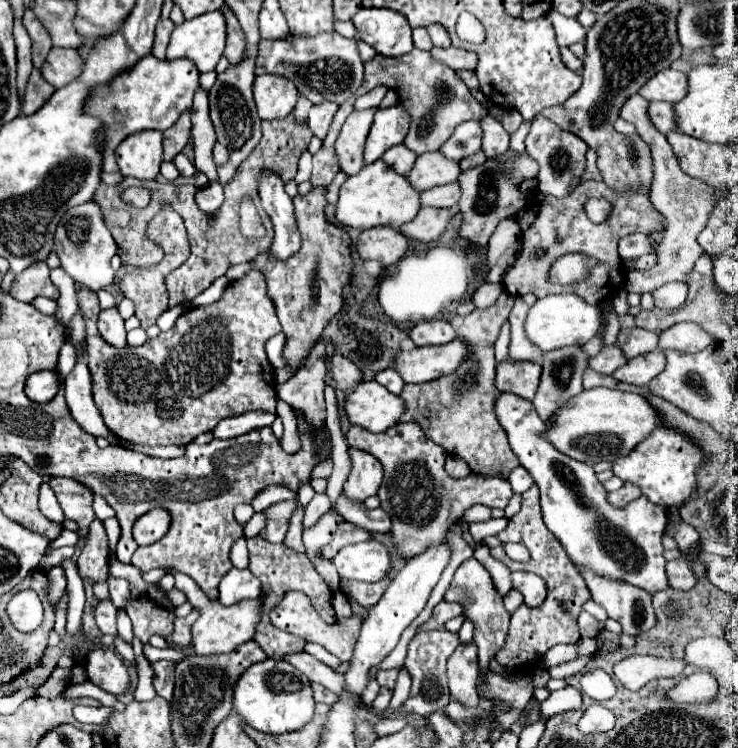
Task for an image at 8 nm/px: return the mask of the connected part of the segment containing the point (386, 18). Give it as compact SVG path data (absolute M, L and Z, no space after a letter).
M360 8L352 18L356 26L356 36L368 42L382 56L402 56L408 54L412 46L412 28L394 10L386 8Z

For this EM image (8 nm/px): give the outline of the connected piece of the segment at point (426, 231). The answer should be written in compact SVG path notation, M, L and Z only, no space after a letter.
M422 208L414 220L410 220L408 224L402 224L398 228L398 232L410 240L418 240L418 242L434 242L442 236L446 224L450 220L450 212L448 210L440 210L440 208Z

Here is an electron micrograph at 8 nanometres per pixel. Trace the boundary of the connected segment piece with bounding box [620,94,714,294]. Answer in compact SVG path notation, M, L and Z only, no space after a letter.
M634 94L634 96L630 96L624 102L624 106L620 110L620 118L624 118L626 122L632 122L636 126L640 138L652 150L652 158L654 158L654 182L652 182L650 200L652 200L654 208L666 218L666 234L664 234L662 244L660 244L658 264L654 268L650 268L650 270L644 270L644 272L628 272L626 274L624 290L626 292L636 292L636 294L654 292L656 288L660 288L662 284L672 282L672 280L686 282L686 274L692 272L694 262L702 254L702 248L698 246L696 238L704 230L704 226L706 226L706 222L710 218L710 212L714 208L714 196L710 194L712 190L708 186L702 186L700 180L690 178L688 174L684 174L680 170L678 160L676 160L676 156L674 156L674 152L672 152L666 136L660 134L652 126L650 118L646 114L646 108L648 108L648 102L640 94Z

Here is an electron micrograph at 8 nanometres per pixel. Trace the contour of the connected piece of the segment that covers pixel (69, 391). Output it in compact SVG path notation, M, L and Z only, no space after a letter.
M76 362L72 372L64 380L66 386L66 402L74 416L74 420L92 436L104 436L112 444L118 444L118 438L108 432L94 400L92 400L92 384L90 384L90 370L86 362Z

